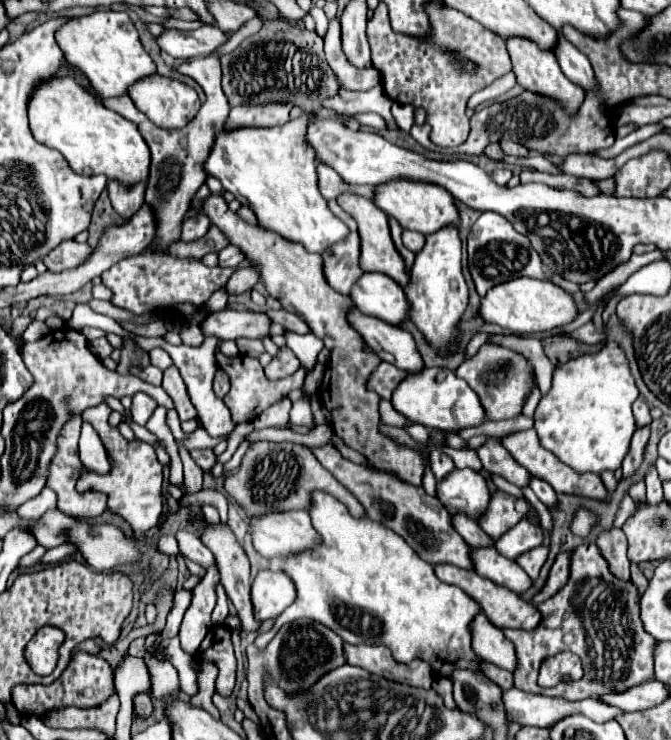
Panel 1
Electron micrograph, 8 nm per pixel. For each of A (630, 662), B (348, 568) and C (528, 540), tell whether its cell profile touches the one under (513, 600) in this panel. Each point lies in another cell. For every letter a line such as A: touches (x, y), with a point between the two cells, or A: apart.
A: touches (526, 629)
B: touches (457, 587)
C: apart

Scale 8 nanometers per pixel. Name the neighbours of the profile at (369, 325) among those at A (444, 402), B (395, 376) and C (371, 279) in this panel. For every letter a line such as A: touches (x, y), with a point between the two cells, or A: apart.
A: touches (417, 372)
B: touches (395, 366)
C: touches (377, 317)

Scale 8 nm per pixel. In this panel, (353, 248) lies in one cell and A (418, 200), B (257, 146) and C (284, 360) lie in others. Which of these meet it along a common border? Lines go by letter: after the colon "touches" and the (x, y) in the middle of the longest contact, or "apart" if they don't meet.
A: apart
B: touches (335, 244)
C: apart

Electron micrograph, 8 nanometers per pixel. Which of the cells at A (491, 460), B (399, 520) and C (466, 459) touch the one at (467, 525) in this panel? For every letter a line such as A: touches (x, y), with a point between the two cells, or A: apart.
A: apart
B: touches (459, 533)
C: apart

